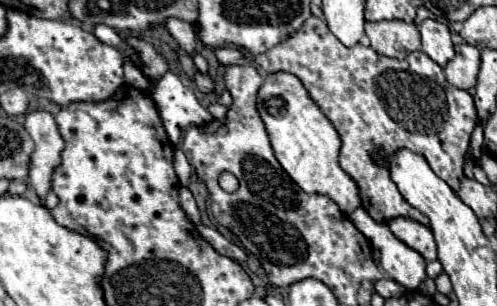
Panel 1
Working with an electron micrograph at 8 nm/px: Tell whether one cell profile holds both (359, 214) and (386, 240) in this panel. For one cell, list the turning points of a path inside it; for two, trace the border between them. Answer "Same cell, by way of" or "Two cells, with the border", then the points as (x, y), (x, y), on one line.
Same cell, by way of (371, 228)

